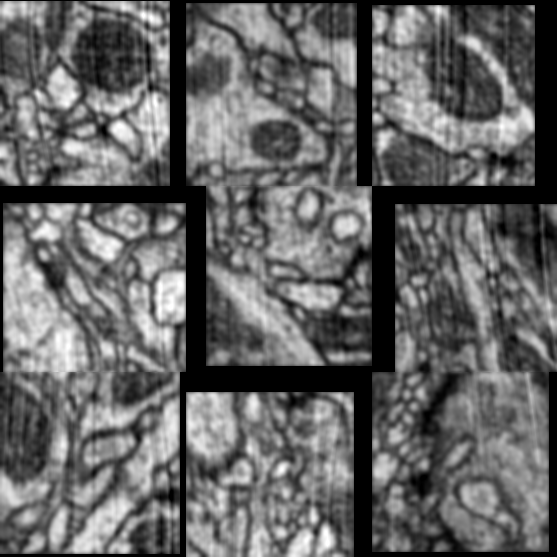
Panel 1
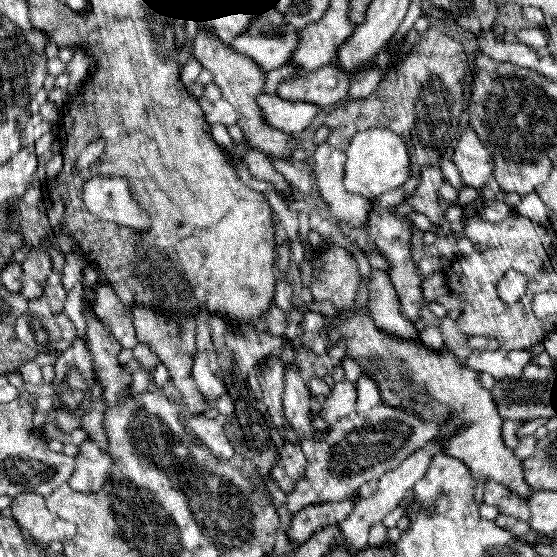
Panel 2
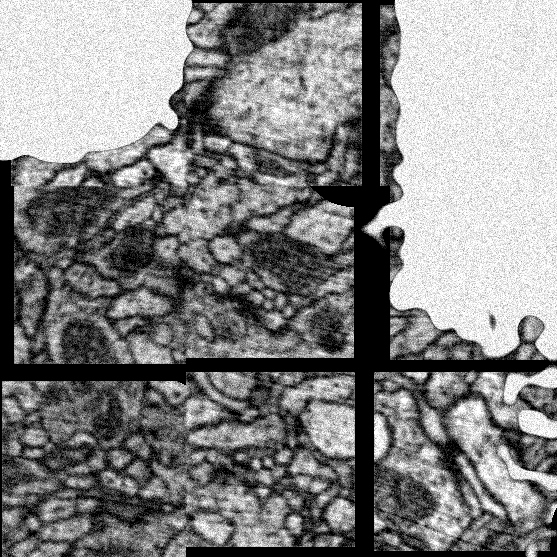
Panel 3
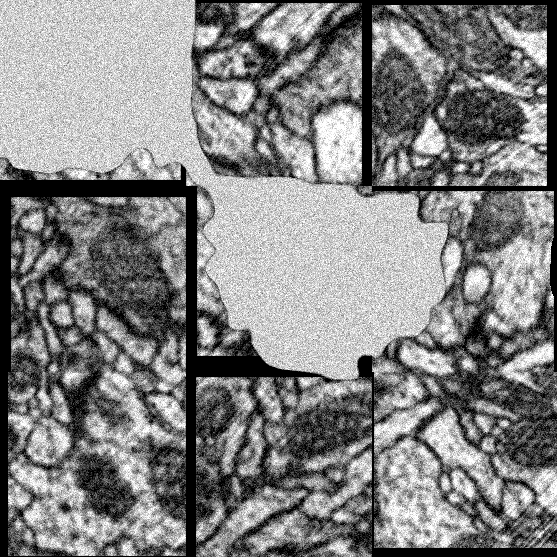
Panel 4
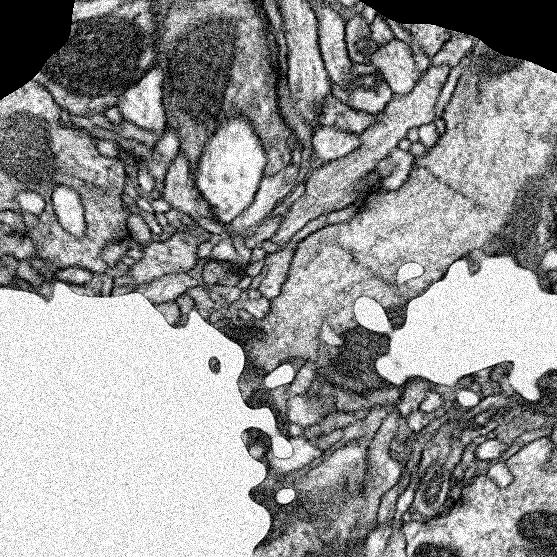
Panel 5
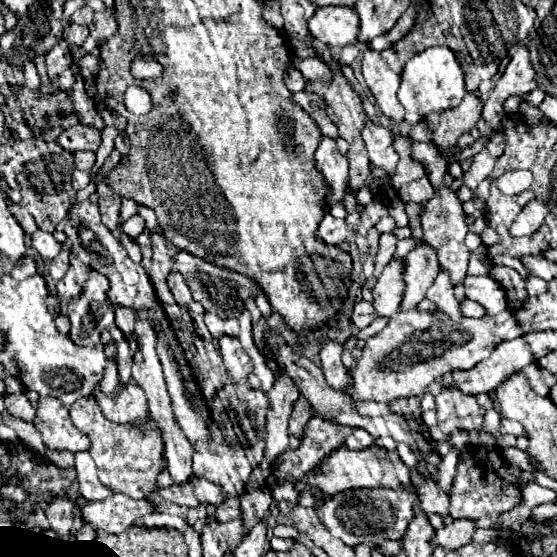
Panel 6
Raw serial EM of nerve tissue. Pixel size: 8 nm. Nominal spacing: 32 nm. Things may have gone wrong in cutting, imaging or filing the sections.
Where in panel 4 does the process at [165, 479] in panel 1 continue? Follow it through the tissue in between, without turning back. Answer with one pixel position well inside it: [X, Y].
[342, 517]

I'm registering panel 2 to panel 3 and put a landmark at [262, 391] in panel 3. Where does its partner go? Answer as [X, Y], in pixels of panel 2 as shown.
[344, 240]

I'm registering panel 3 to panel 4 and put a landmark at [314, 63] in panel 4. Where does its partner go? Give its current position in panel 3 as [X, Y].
[423, 431]

